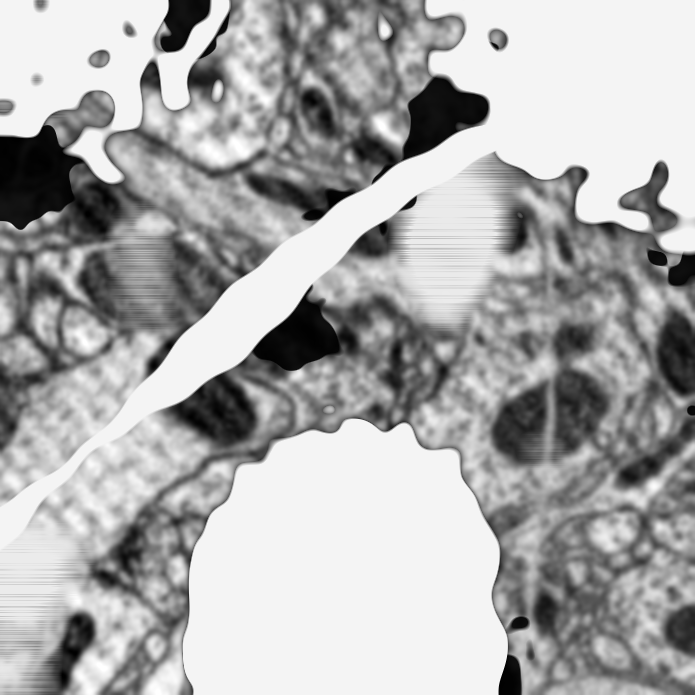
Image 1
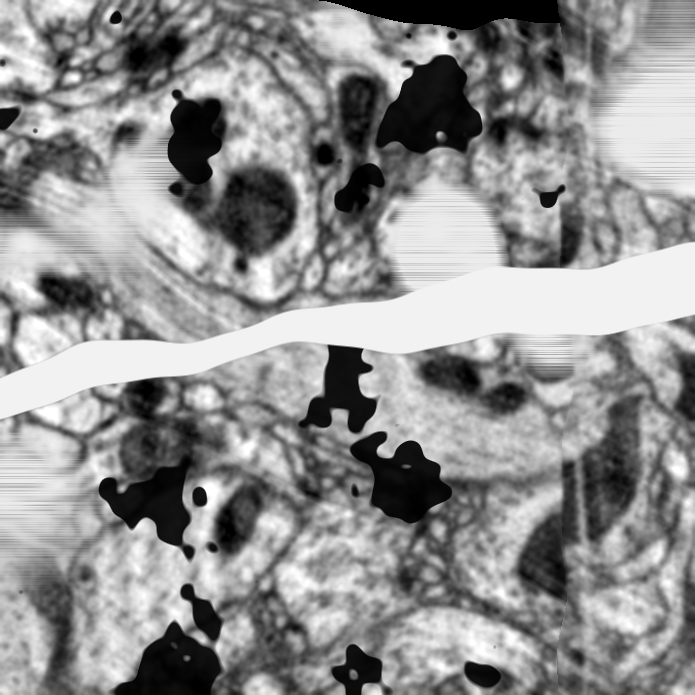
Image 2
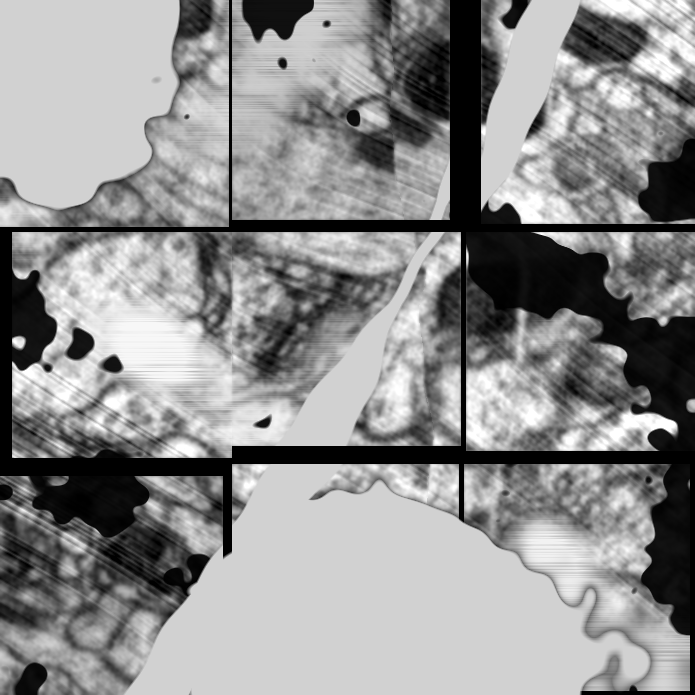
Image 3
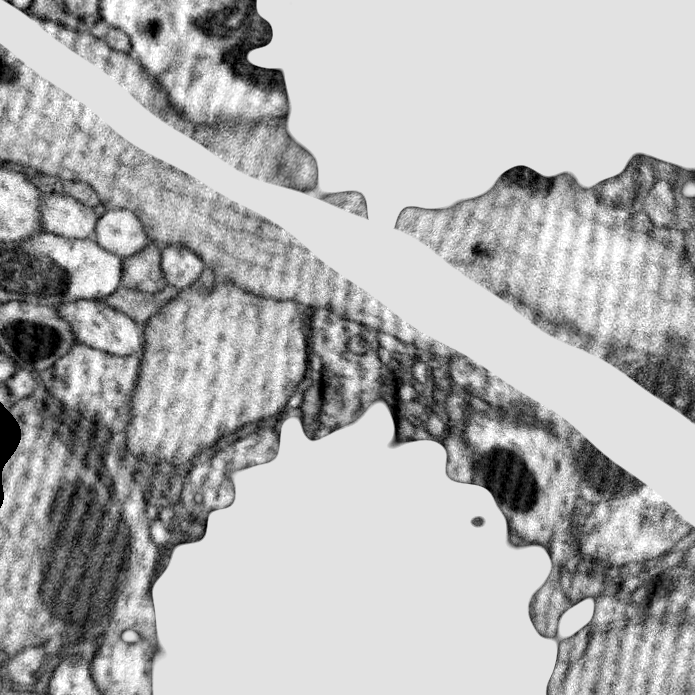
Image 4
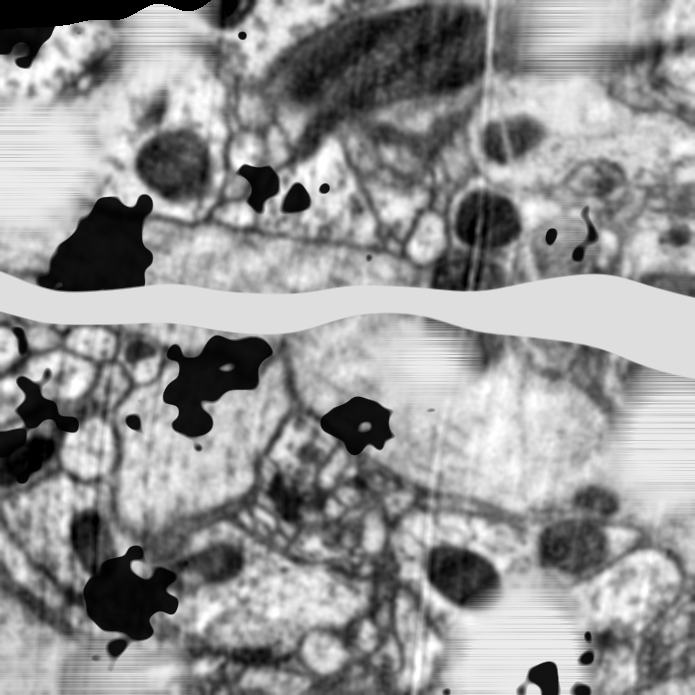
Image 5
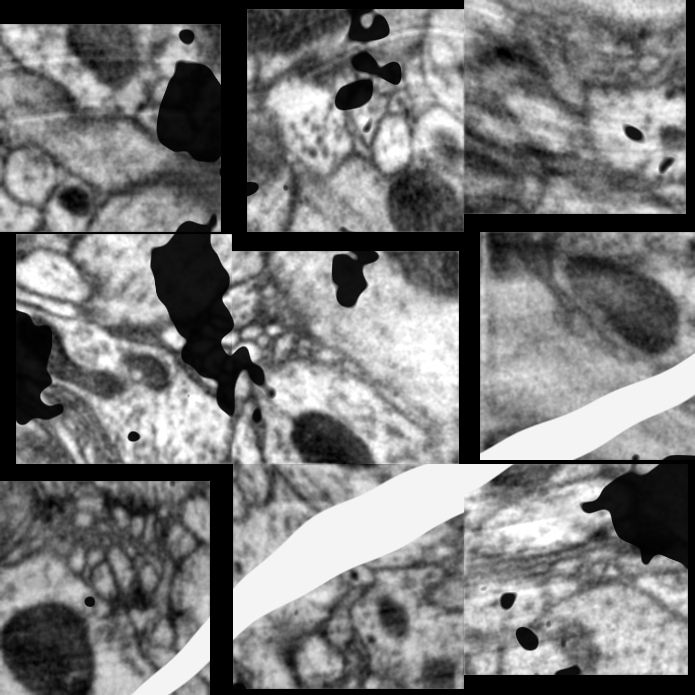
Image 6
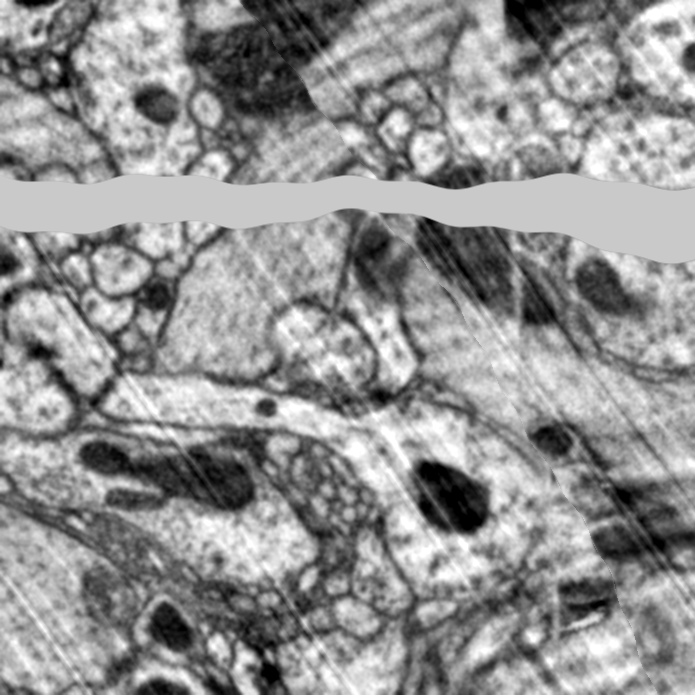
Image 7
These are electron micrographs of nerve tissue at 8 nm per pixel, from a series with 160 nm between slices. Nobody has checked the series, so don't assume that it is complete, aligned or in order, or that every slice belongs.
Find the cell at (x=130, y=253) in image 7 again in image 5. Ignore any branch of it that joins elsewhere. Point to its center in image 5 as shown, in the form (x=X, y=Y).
(x=97, y=343)

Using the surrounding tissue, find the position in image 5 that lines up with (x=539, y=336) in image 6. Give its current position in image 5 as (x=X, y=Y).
(x=565, y=451)

